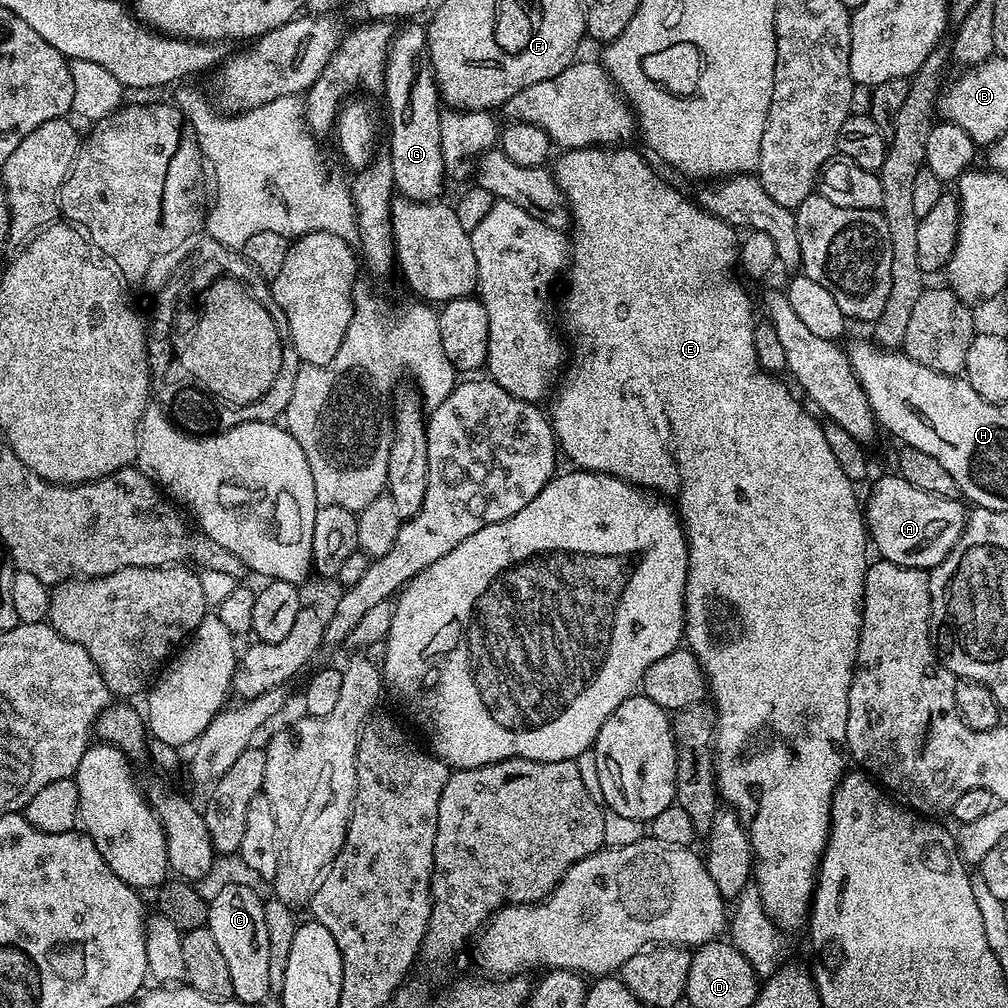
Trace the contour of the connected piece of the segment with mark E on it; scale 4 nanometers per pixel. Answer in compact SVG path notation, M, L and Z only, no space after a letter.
M597 146L594 148L570 148L559 153L560 157L556 160L554 175L556 182L564 192L568 200L568 211L571 216L570 224L570 263L566 269L568 276L568 289L564 296L564 324L568 327L568 332L572 335L570 348L570 359L563 369L562 375L558 380L558 387L555 389L552 400L552 412L550 411L550 423L552 433L556 435L556 443L559 451L564 452L573 460L577 469L585 472L601 472L607 476L617 476L620 480L625 480L628 484L634 484L641 490L647 490L653 494L659 494L674 502L674 507L680 517L681 524L684 525L684 539L688 541L688 573L686 574L686 586L684 587L684 640L689 652L694 654L694 658L700 663L700 668L704 672L707 691L710 693L711 703L716 710L716 735L714 737L714 767L716 769L716 791L719 799L727 807L738 814L748 830L752 855L754 857L754 883L760 897L762 906L766 914L777 924L781 930L788 928L800 928L809 923L810 909L812 907L812 893L816 890L816 878L820 871L820 860L824 857L824 847L828 844L828 830L830 827L830 809L832 807L832 796L836 793L836 787L846 774L844 768L844 756L846 760L846 722L848 721L848 695L850 694L850 682L852 681L852 669L856 666L856 655L860 645L860 627L864 624L862 615L862 605L864 603L864 575L868 572L870 563L870 537L868 529L864 523L864 513L862 502L856 498L857 485L846 474L842 474L842 466L838 466L838 458L834 458L834 450L830 450L830 442L826 442L826 434L821 421L816 421L798 401L792 397L792 392L777 378L773 373L760 367L756 360L756 333L758 325L752 317L752 300L748 297L748 292L736 281L738 264L738 235L737 229L731 224L710 214L705 208L700 207L695 199L683 196L672 184L667 184L632 146Z

